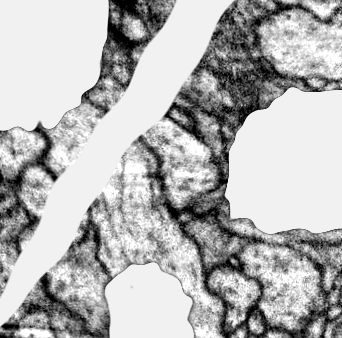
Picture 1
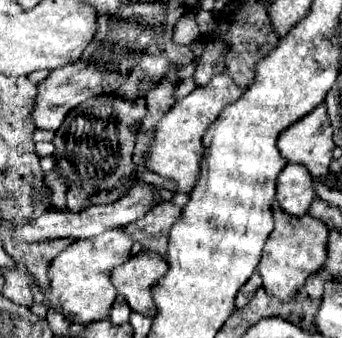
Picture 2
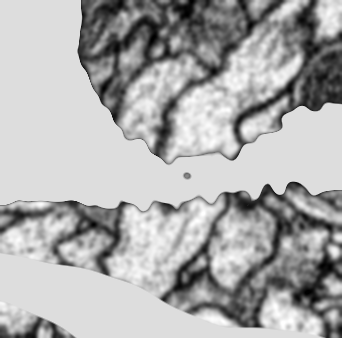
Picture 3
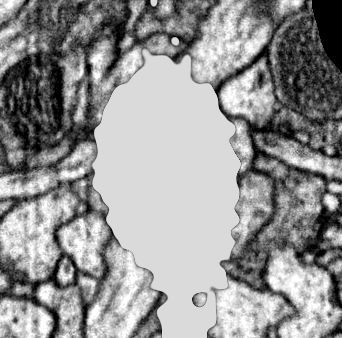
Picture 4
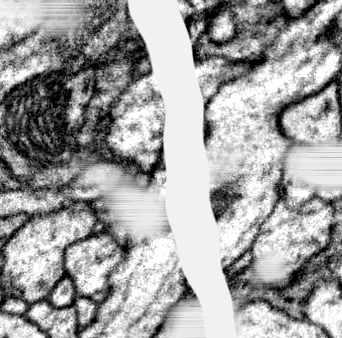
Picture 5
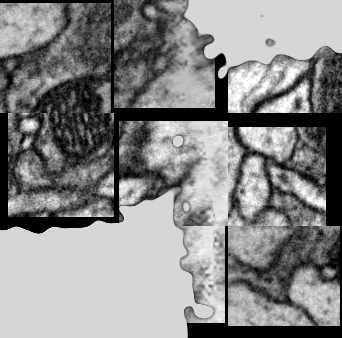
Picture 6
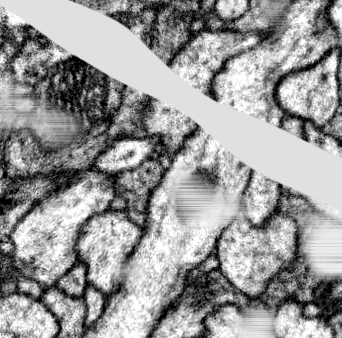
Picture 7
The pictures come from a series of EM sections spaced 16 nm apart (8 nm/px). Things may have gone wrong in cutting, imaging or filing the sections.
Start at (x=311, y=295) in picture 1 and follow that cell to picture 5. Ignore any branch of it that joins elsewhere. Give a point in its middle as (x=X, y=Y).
(x=36, y=251)

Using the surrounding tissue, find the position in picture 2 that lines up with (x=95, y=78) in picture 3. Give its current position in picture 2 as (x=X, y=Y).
(x=128, y=119)

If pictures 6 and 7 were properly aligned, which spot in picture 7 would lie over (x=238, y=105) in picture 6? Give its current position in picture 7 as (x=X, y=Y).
(x=261, y=80)

